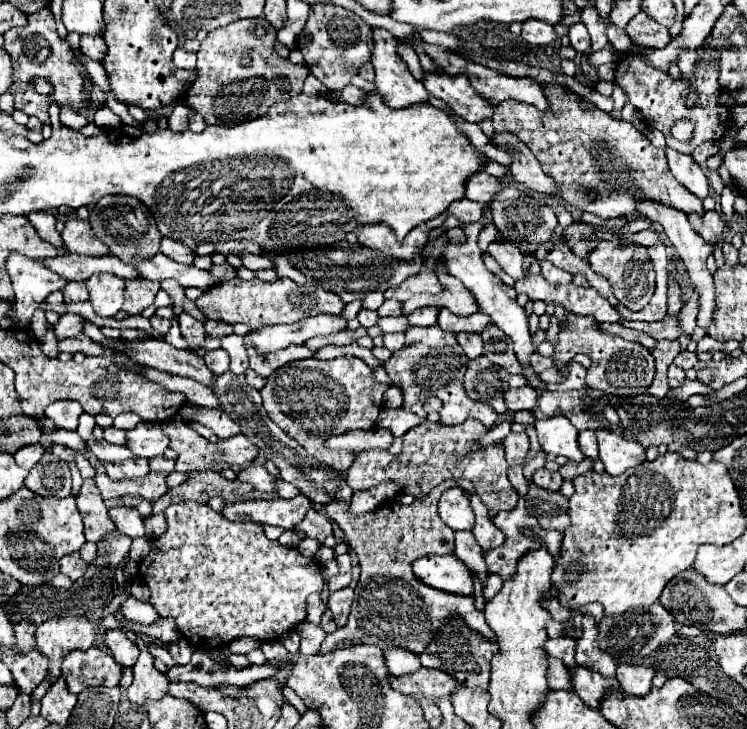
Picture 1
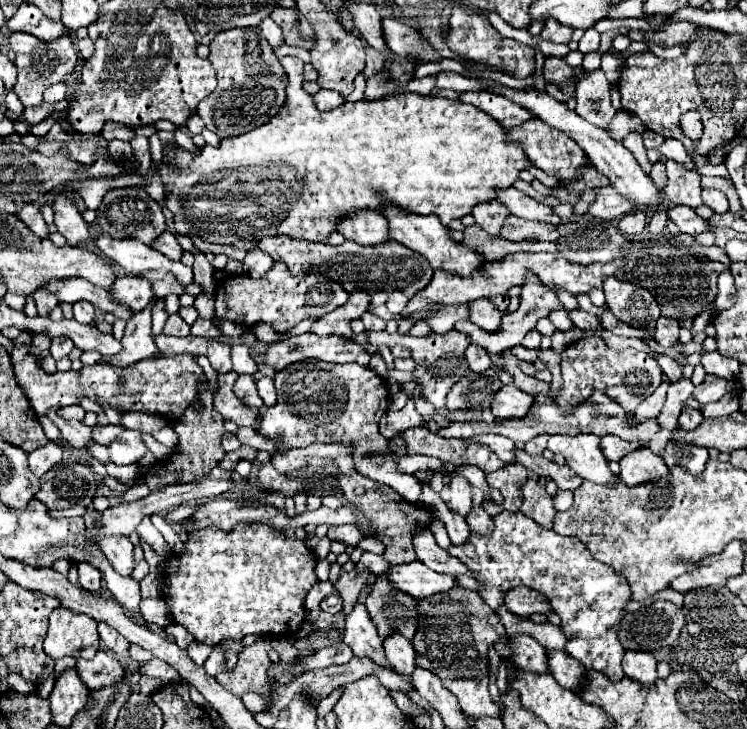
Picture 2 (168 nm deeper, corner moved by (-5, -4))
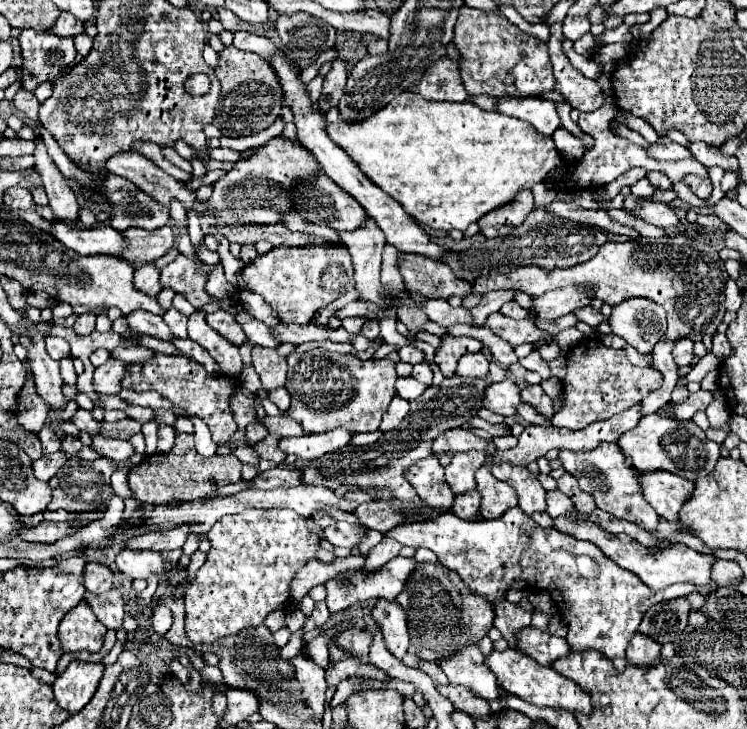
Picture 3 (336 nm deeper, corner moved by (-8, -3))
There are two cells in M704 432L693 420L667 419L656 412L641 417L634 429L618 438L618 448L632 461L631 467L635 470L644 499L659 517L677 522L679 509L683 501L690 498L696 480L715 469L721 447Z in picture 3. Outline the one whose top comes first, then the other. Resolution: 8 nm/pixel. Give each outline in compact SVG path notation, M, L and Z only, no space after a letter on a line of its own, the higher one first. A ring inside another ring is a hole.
M656 412L641 417L634 429L618 438L617 445L623 456L632 461L632 469L669 471L696 482L715 469L721 456L721 447L711 441L711 438L707 438L704 432L693 420L681 422L667 419Z
M634 470L646 502L659 517L677 522L679 509L690 498L695 482L669 471Z

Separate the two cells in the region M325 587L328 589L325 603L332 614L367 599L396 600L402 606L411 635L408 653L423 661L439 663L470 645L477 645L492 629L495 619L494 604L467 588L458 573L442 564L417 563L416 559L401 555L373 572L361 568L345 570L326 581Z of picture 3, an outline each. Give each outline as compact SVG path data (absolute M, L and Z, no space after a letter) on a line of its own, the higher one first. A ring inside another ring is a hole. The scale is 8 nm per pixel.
M399 555L388 561L386 565L382 566L382 569L373 570L373 572L365 572L361 568L345 570L343 573L335 575L334 578L326 581L325 587L328 589L328 597L326 597L325 603L333 614L335 613L334 611L343 611L367 599L395 601L396 596L405 588L416 568L419 568L419 563L416 562L416 559Z
M431 562L419 563L419 568L416 568L405 588L396 596L396 601L402 606L408 632L411 635L408 653L423 661L439 663L442 660L449 660L470 645L477 645L480 639L492 629L495 619L494 604L483 600L483 597L479 597L477 593L467 588L466 583L462 581L458 573L451 572L442 564Z

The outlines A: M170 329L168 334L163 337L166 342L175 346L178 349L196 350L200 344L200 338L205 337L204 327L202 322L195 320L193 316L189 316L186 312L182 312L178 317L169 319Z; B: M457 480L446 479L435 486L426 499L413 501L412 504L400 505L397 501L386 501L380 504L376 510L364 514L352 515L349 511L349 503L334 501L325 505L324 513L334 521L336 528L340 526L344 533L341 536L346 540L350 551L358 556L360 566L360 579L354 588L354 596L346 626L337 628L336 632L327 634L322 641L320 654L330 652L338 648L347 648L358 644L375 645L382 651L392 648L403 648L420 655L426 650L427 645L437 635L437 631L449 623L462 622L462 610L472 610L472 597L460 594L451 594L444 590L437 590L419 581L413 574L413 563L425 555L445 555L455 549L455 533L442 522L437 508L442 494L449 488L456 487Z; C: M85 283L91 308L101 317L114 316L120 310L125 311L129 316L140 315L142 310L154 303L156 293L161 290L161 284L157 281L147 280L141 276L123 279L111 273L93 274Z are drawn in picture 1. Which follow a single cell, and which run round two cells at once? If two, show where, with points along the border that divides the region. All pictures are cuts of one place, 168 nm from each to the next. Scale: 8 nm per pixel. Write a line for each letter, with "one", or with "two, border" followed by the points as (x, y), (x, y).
A: two, border (177, 317), (181, 336), (189, 348)
B: one
C: two, border (124, 279), (122, 294), (121, 309)

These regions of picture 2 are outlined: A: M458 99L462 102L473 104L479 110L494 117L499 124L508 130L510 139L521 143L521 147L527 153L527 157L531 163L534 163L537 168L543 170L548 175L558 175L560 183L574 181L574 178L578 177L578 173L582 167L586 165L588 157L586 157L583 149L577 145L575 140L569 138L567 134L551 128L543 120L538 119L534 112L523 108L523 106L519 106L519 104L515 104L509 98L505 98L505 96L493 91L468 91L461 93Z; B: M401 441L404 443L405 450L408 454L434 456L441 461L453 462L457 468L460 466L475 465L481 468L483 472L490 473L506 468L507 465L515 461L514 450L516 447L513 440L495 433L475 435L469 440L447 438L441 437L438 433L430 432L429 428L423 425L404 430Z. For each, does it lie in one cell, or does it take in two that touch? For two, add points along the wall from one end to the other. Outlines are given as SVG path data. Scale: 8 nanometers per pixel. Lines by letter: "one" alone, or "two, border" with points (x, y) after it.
A: two, border (535, 117), (524, 121), (508, 131)
B: two, border (468, 440), (486, 445), (508, 464)

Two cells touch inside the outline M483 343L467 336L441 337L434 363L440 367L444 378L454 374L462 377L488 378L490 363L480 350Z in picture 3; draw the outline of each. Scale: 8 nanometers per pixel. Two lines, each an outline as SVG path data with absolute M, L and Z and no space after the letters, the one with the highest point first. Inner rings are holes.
M467 336L441 337L441 346L436 350L434 363L440 367L444 378L453 377L457 372L458 361L465 353L481 351L483 343Z
M482 351L465 353L458 361L456 375L462 377L488 378L490 363Z

